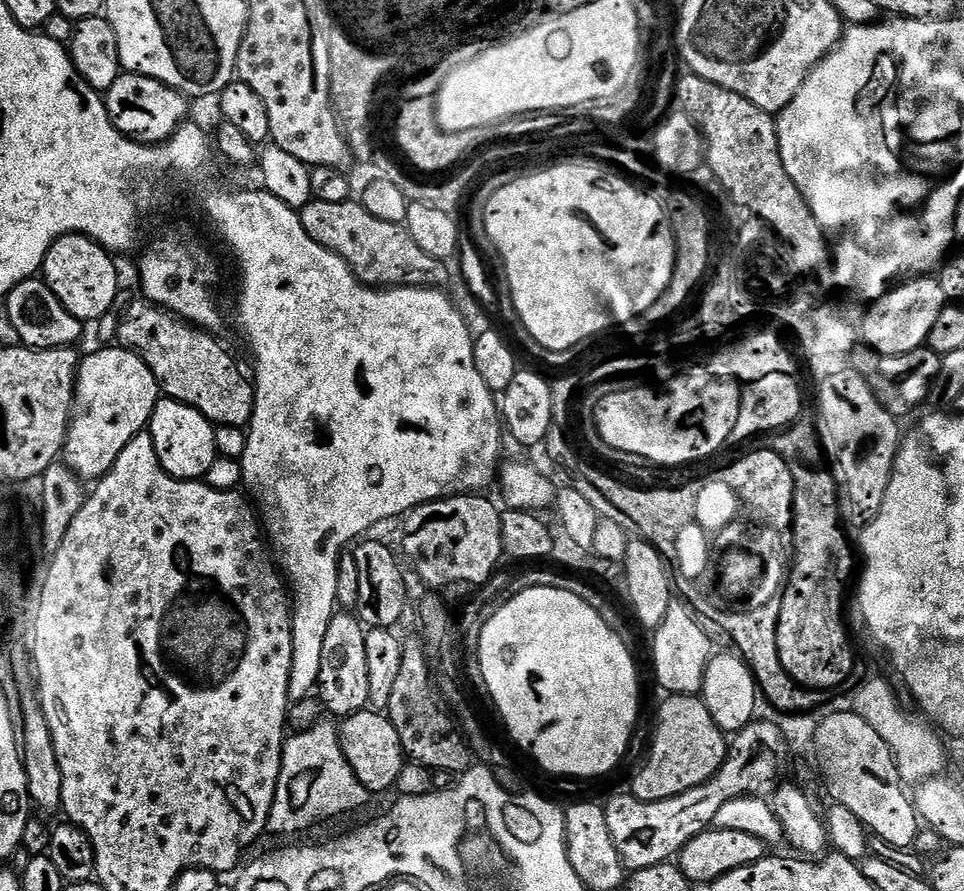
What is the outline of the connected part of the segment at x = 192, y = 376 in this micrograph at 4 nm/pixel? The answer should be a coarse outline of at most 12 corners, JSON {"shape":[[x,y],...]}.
{"shape":[[137,298],[119,347],[161,393],[247,429],[256,390],[215,340]]}

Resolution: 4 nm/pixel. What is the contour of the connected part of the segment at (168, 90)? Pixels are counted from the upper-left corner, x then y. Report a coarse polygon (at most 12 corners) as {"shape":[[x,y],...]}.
{"shape":[[120,75],[106,93],[115,128],[139,144],[189,119],[184,93]]}

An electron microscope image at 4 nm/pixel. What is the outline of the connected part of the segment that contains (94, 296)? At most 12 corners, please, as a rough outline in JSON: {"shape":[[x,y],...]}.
{"shape":[[71,232],[42,279],[82,322],[116,304],[113,253]]}

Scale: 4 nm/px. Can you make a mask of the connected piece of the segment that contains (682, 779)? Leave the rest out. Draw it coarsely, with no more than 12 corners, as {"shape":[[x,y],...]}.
{"shape":[[703,699],[660,708],[652,757],[633,778],[646,802],[705,784],[730,751]]}

